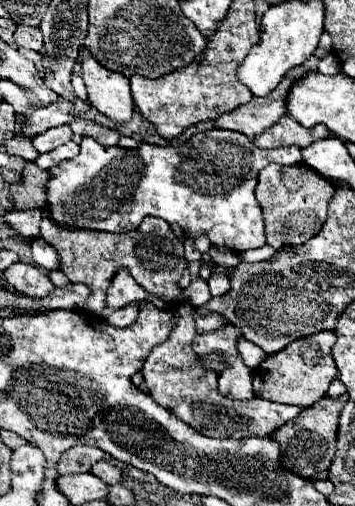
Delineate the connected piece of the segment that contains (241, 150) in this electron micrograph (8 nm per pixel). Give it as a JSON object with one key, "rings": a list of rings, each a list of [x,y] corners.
{"rings":[[[230,130],[198,132],[182,146],[156,146],[142,144],[134,150],[120,146],[102,146],[94,138],[84,136],[80,142],[80,154],[76,158],[60,162],[46,184],[48,208],[58,224],[92,228],[104,232],[130,232],[136,230],[144,216],[156,216],[168,224],[178,224],[188,236],[208,236],[214,246],[228,248],[232,252],[244,252],[248,248],[260,248],[266,244],[262,208],[254,196],[258,174],[268,164],[300,164],[302,156],[296,146],[284,146],[276,150],[256,148],[244,134]]]}

